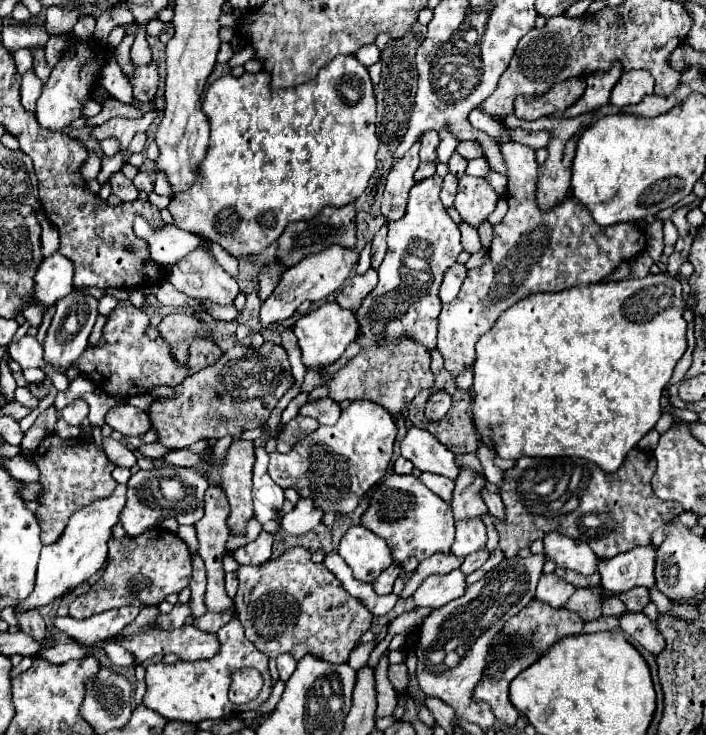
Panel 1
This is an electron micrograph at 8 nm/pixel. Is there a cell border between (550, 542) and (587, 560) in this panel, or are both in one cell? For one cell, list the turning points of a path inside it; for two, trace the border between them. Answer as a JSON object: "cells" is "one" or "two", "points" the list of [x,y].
{"cells":"one","points":[[572,553]]}

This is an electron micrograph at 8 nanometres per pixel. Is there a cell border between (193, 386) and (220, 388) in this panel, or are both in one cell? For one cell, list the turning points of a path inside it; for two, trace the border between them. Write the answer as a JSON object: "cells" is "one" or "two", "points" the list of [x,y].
{"cells":"one","points":[[206,392]]}

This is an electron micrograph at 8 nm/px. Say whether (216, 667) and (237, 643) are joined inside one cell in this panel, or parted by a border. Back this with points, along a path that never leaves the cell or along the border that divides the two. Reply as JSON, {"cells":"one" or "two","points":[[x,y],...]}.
{"cells":"one","points":[[228,654]]}

